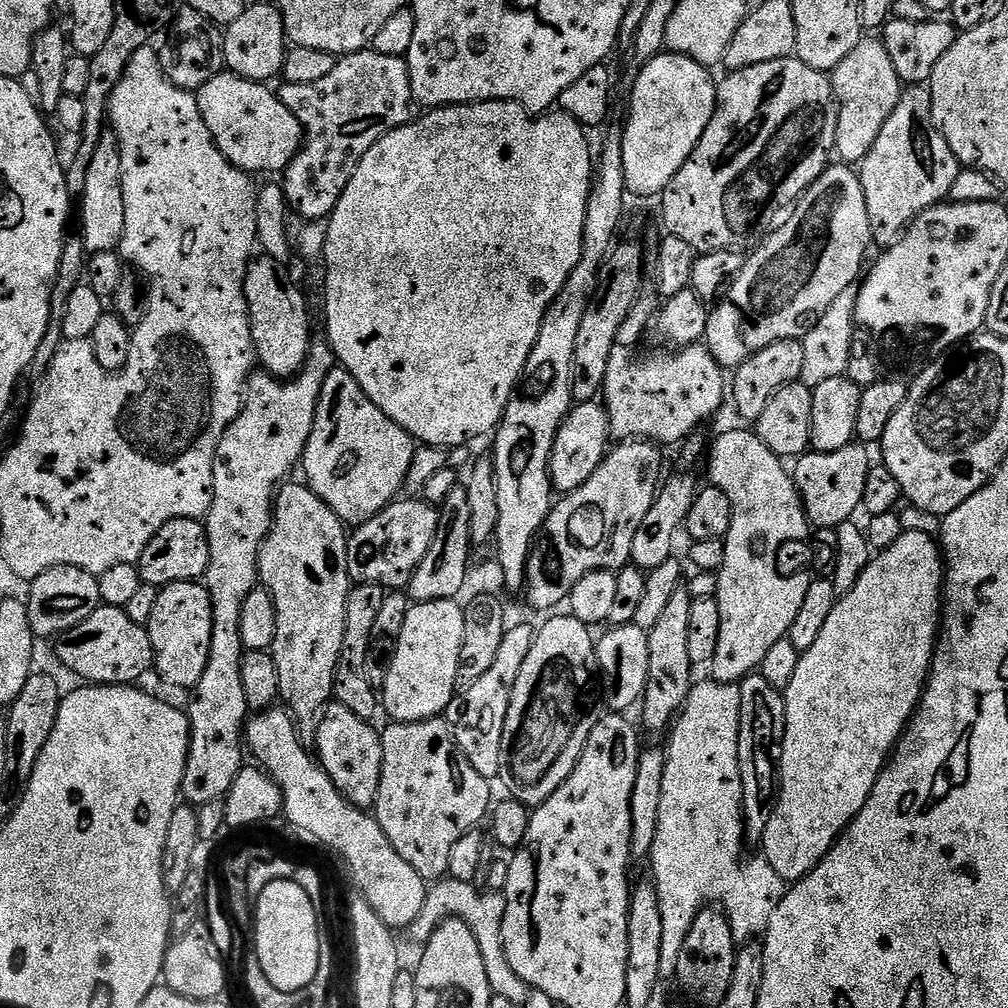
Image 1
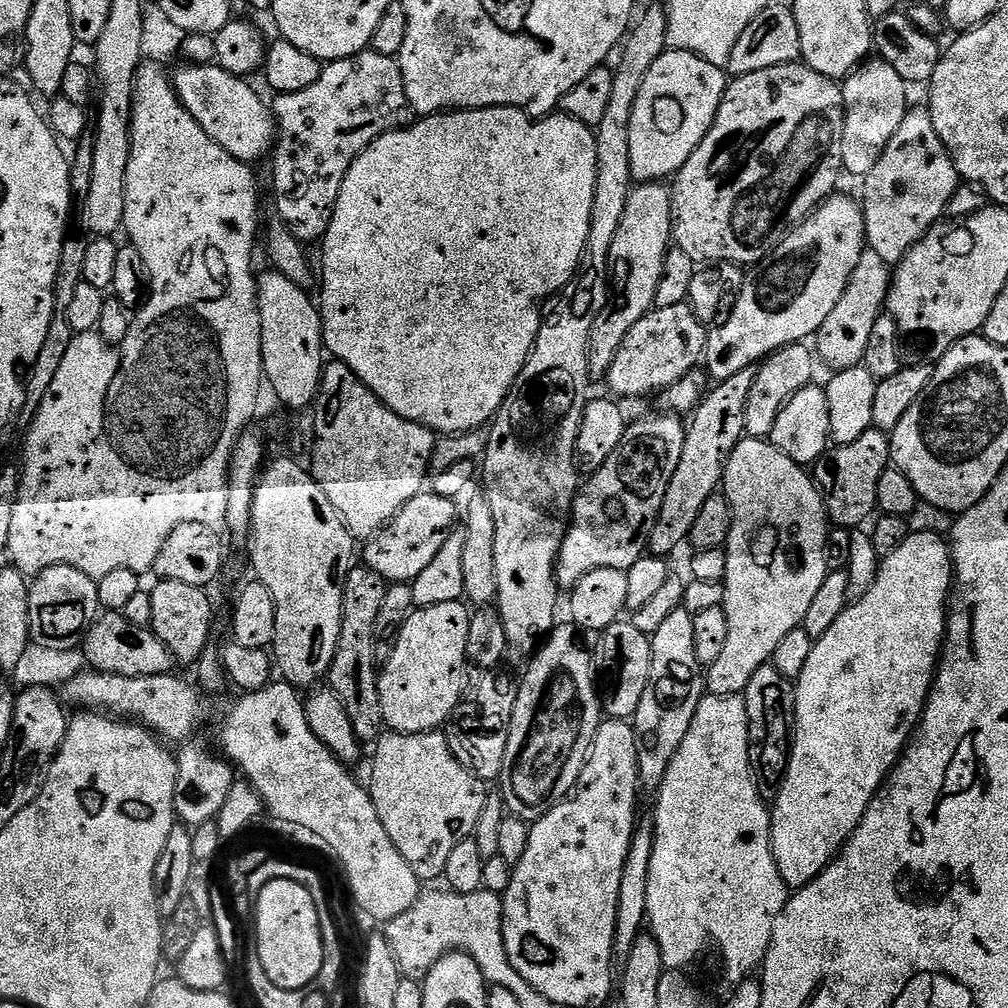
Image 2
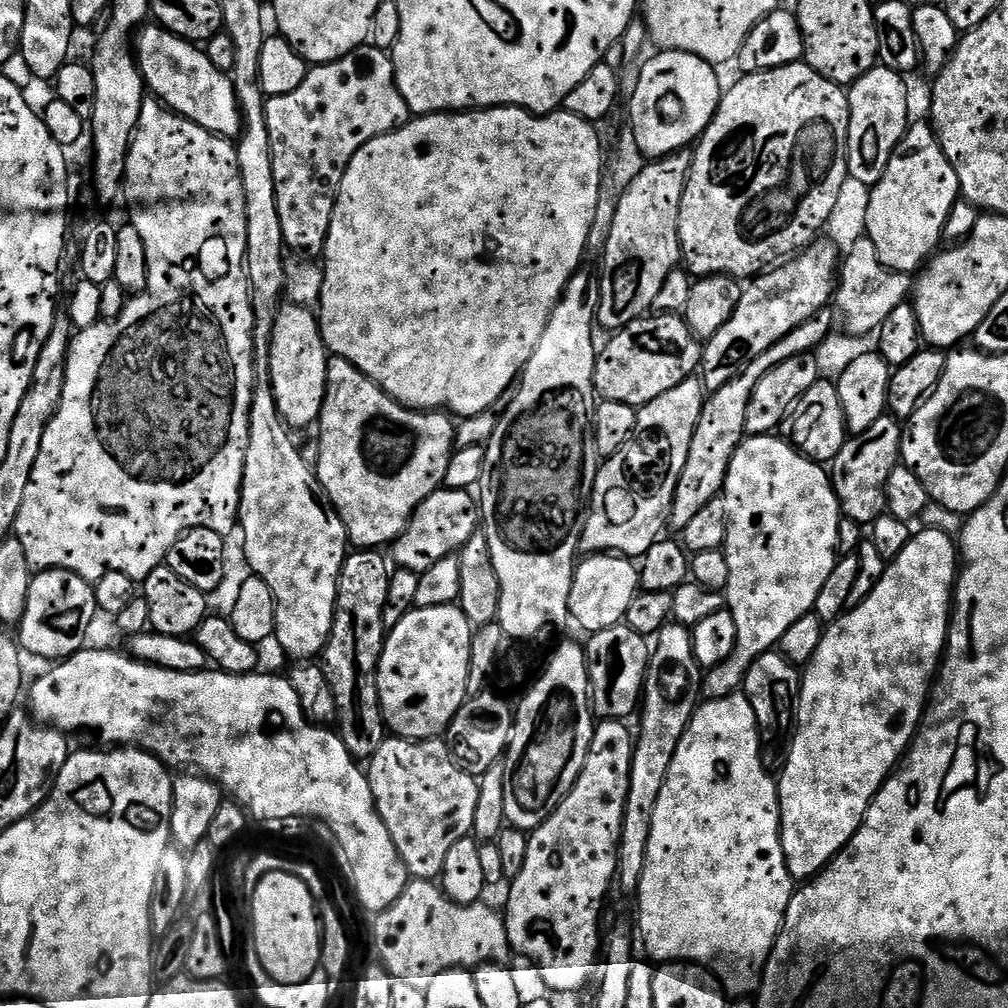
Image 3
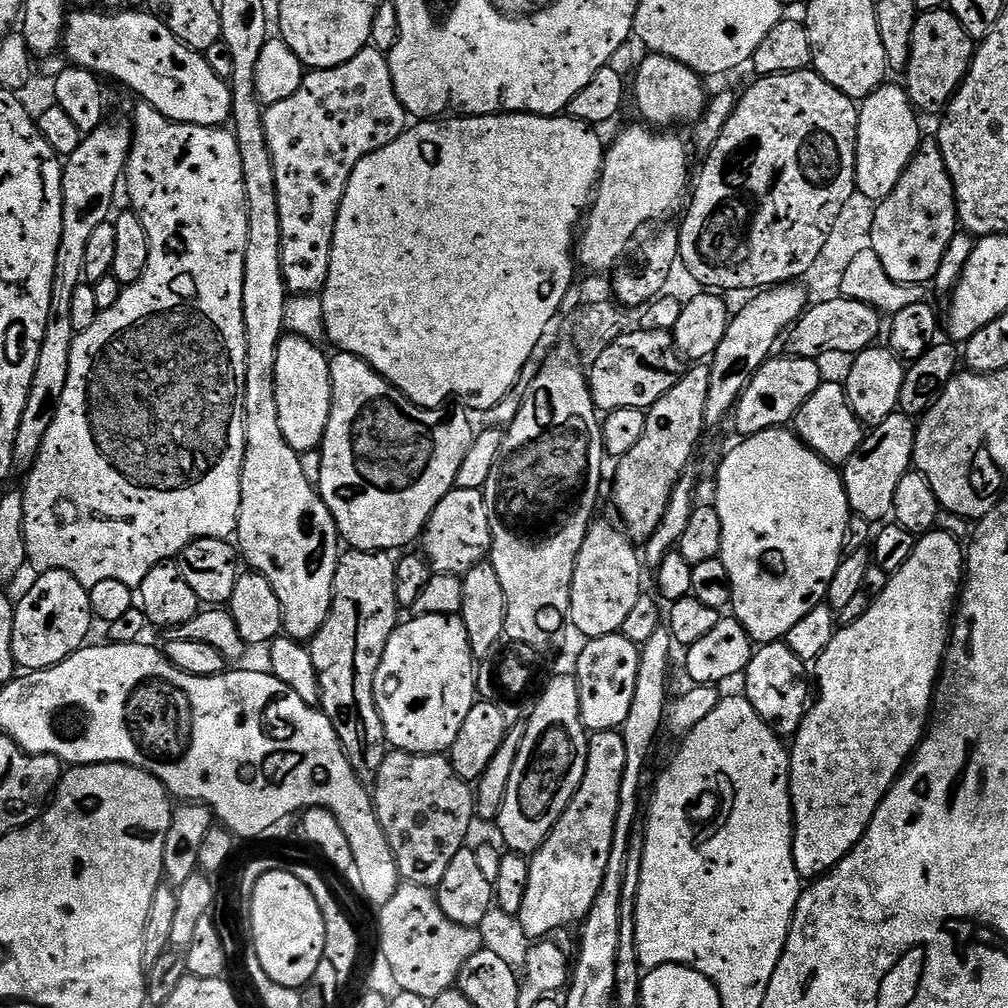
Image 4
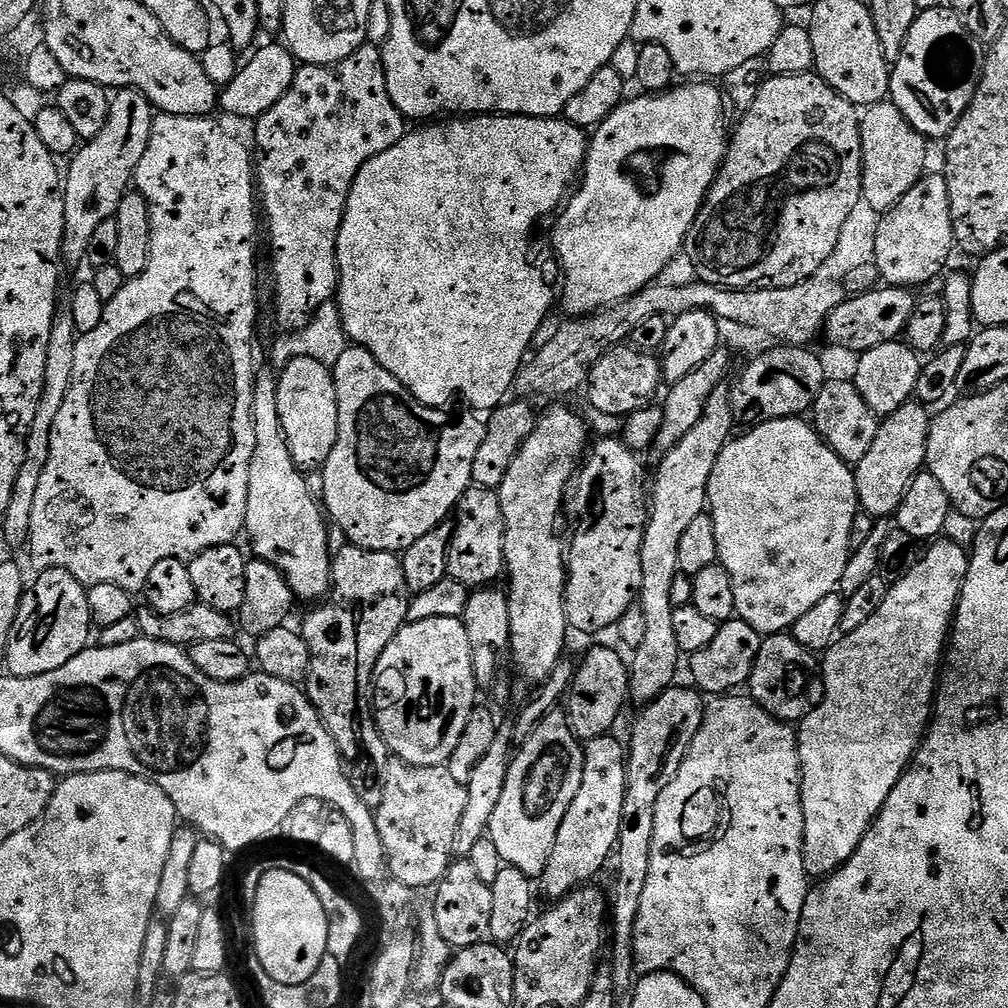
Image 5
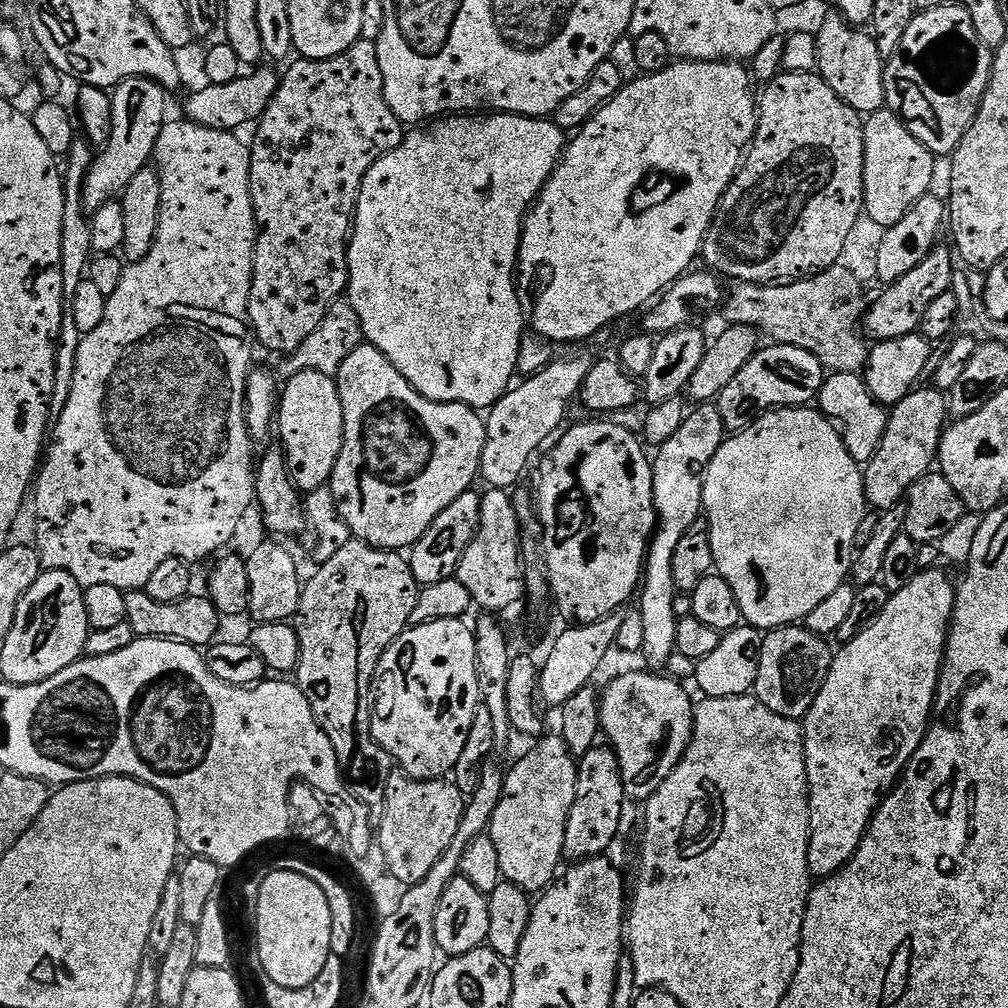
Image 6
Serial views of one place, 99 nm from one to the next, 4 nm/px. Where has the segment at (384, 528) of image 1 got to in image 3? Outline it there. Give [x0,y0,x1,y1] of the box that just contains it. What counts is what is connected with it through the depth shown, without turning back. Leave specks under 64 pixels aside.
[391,487,481,574]

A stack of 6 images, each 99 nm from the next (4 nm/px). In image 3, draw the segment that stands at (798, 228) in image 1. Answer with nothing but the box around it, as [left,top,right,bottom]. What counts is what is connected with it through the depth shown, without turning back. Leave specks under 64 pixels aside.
[702,242,838,393]

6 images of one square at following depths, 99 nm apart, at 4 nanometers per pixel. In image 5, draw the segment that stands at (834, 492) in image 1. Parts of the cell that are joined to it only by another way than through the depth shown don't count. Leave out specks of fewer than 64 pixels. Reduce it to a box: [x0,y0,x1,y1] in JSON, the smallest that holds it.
[854,402,932,518]

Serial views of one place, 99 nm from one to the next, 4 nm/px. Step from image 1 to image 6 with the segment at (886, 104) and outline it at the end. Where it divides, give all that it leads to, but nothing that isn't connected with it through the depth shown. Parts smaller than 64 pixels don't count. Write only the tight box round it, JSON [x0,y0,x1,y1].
[863,110,937,229]

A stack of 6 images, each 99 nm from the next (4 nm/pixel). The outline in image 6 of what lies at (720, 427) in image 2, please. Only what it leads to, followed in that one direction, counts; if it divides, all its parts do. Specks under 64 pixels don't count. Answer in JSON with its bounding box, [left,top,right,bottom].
[862,246,954,342]

